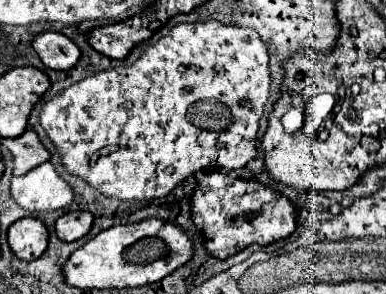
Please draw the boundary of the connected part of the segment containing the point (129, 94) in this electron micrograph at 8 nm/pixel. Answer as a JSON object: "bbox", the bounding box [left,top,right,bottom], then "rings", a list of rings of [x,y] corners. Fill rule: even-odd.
{"bbox":[40,21,270,201],"rings":[[[206,21],[206,23],[182,23],[176,25],[170,35],[162,37],[156,45],[148,47],[146,53],[130,67],[114,67],[108,71],[100,71],[88,79],[82,79],[80,83],[64,89],[60,95],[52,97],[40,113],[40,125],[46,129],[48,137],[54,141],[58,153],[62,155],[64,167],[88,181],[92,187],[96,187],[100,193],[108,197],[116,197],[122,201],[154,201],[164,199],[168,193],[178,187],[182,181],[186,181],[190,175],[198,171],[216,171],[216,169],[240,169],[246,167],[254,157],[256,157],[256,133],[258,133],[258,123],[264,113],[264,103],[270,97],[270,69],[268,69],[268,51],[266,45],[262,43],[260,35],[250,29],[250,27],[230,27],[222,25],[218,21]]]}

